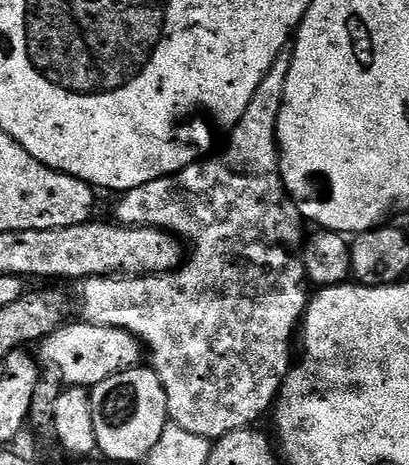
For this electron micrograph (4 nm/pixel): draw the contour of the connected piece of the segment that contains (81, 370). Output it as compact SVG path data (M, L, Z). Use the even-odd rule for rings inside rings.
M63 324L62 328L50 334L41 342L41 360L58 369L57 376L66 387L93 387L104 383L117 373L126 373L130 369L137 369L144 361L144 346L138 338L131 336L128 331L99 325Z

